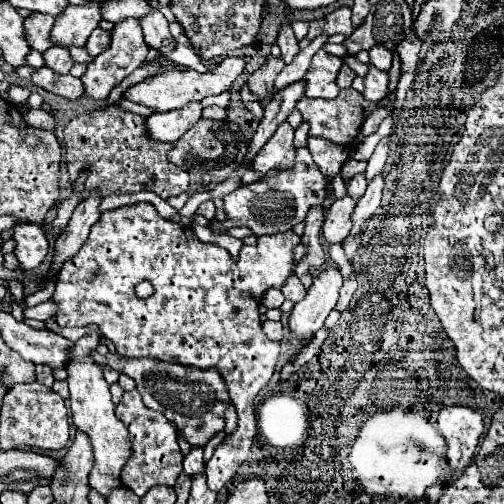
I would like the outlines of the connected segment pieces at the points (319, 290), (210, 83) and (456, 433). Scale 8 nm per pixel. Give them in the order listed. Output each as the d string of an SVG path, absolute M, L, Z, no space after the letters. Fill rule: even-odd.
M336 268L322 270L308 288L306 298L294 304L288 318L288 330L294 336L304 336L304 340L310 340L318 328L324 326L328 312L336 306L340 286L342 274Z
M156 56L154 60L160 64L160 72L154 74L154 76L148 76L146 80L142 80L138 84L128 86L122 96L130 102L154 108L156 112L168 112L168 110L174 110L174 108L182 108L192 100L202 100L206 96L220 94L220 92L228 90L230 84L238 78L238 74L244 70L244 64L246 64L242 58L224 58L214 70L208 70L208 72L200 74L200 72L190 70L190 68L188 70L178 70L178 66L172 60L168 60L166 56Z
M446 406L438 416L438 430L444 436L446 446L448 446L446 458L450 462L450 468L452 470L466 468L470 464L470 458L474 456L474 452L477 452L480 434L484 432L482 416L468 406Z

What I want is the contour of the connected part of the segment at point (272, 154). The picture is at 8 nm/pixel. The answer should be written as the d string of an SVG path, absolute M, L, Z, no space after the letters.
M282 122L278 126L278 132L264 144L264 148L258 152L258 156L252 162L252 168L262 176L270 172L272 168L286 170L294 162L294 128L288 122Z

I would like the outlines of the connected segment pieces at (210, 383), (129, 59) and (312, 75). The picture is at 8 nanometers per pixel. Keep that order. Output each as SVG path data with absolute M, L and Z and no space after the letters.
M94 354L100 366L108 364L112 370L118 370L120 374L128 374L136 380L138 390L142 394L142 400L148 408L162 412L172 424L182 430L184 438L192 446L204 446L214 434L224 430L224 410L232 404L226 386L222 384L222 376L218 372L210 370L198 370L198 368L186 368L174 362L160 362L154 358L138 358L130 360L124 356L108 354L100 356Z
M126 18L126 20L118 22L112 28L110 38L112 38L110 46L88 64L88 70L82 76L84 94L92 100L104 100L112 88L116 88L128 74L132 74L146 60L148 50L150 50L144 42L144 36L142 36L142 30L140 30L140 24L136 18Z
M320 50L314 54L310 70L306 72L306 92L304 96L310 98L336 98L340 88L336 84L336 74L342 68L342 58Z

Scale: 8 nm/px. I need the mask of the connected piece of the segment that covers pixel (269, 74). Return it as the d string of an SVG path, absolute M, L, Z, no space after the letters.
M268 56L266 62L248 76L248 88L256 94L258 100L270 100L272 88L274 88L274 78L278 76L278 72L282 68L284 68L284 62L280 58Z

